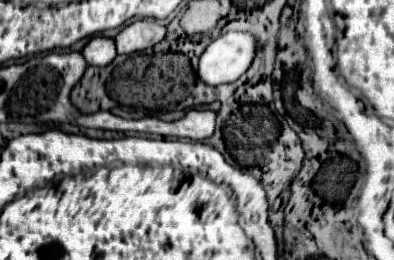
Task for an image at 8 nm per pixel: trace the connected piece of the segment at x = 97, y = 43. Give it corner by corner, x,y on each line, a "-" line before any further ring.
93,36
85,48
81,50
83,58
87,60
89,66
107,66
115,56
115,42
113,38
105,38
105,36

